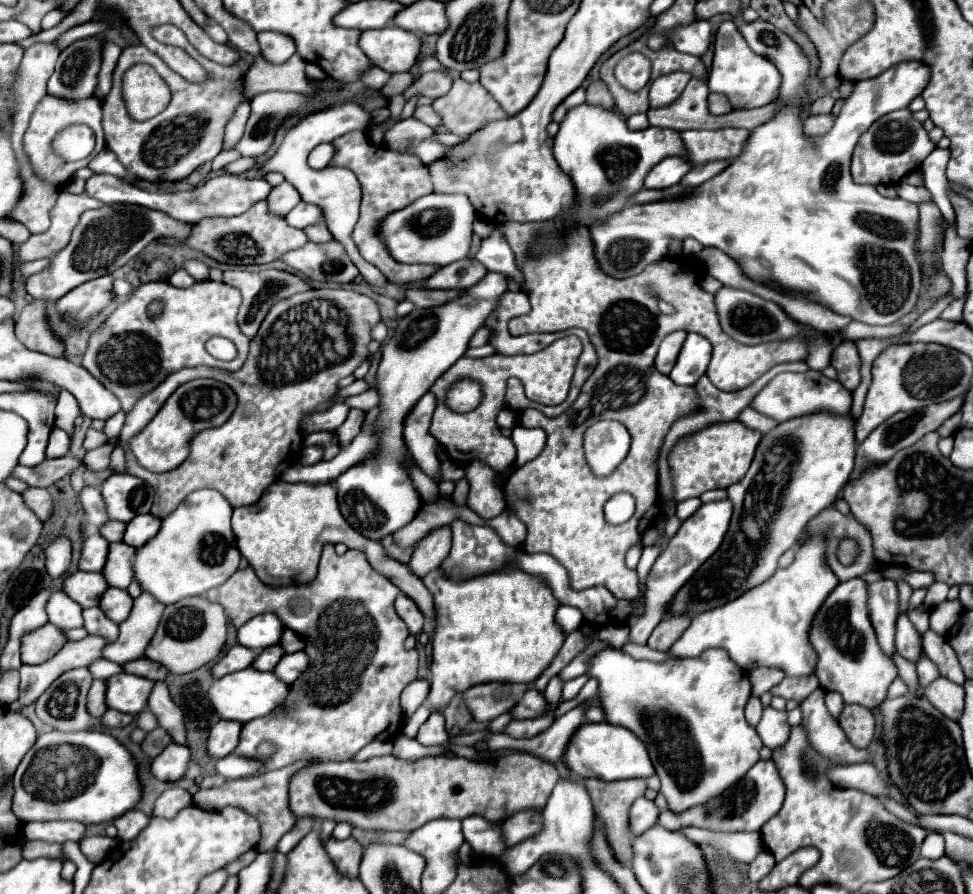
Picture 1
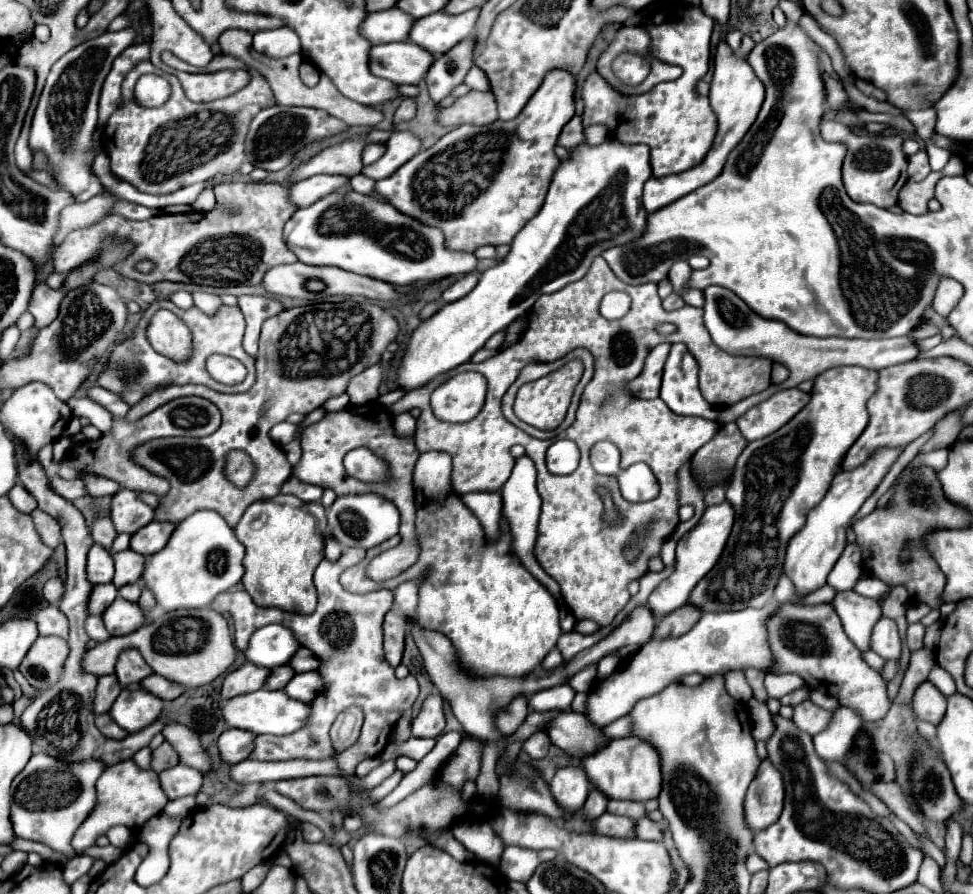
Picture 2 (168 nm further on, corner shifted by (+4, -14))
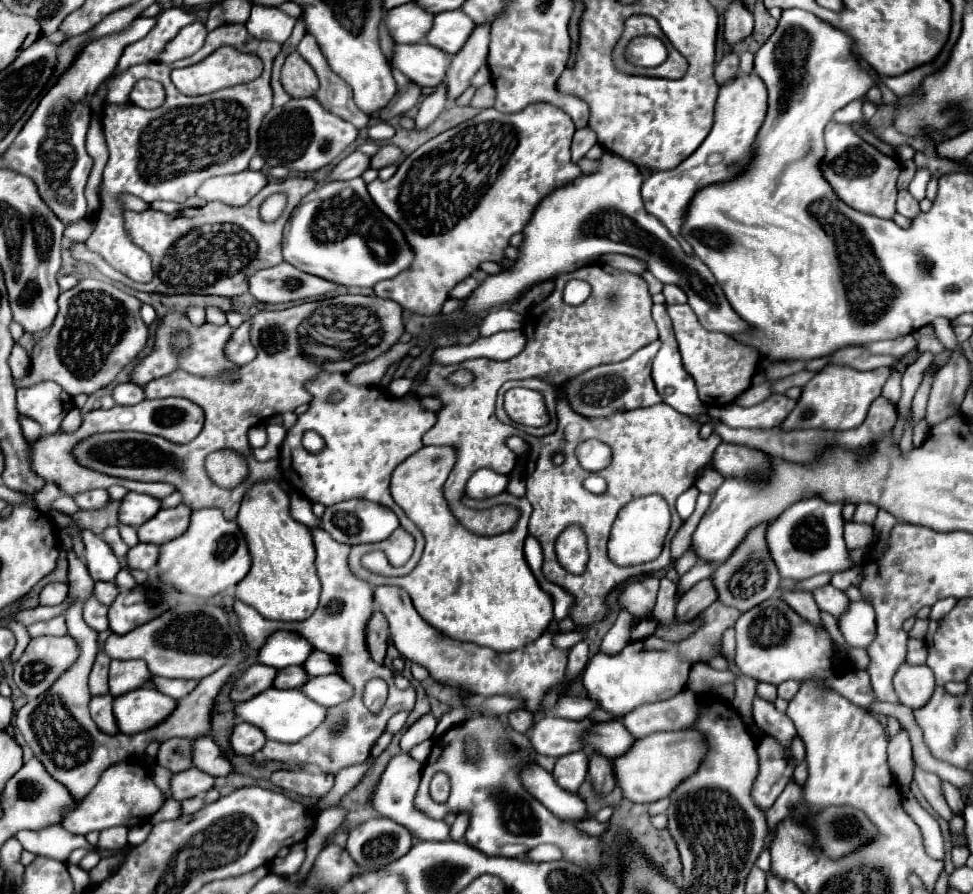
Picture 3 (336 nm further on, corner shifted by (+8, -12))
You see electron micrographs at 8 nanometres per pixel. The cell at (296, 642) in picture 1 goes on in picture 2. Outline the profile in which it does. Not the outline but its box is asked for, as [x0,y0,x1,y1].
[289,648,321,672]

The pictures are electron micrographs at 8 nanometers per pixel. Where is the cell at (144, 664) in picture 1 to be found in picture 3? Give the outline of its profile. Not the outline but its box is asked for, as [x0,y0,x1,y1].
[153,676,197,700]

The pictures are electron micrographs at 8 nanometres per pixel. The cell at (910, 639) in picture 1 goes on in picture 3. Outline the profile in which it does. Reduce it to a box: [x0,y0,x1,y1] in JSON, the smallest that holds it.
[839,602,877,648]

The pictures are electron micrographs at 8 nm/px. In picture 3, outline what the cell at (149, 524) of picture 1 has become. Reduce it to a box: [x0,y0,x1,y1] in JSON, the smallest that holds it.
[137,506,191,546]

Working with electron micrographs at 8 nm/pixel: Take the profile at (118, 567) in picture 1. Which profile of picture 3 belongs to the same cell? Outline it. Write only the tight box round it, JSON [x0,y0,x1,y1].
[125,544,159,570]

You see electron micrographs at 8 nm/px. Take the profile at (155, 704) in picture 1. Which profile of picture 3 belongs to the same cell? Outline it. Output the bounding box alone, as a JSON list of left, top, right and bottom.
[193,736,233,778]

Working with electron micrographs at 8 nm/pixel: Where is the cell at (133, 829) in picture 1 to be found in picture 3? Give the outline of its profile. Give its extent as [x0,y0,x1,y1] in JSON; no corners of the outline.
[97,828,127,848]

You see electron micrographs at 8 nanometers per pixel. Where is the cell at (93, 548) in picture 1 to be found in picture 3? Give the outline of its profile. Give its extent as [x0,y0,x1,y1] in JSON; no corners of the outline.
[83,532,121,582]

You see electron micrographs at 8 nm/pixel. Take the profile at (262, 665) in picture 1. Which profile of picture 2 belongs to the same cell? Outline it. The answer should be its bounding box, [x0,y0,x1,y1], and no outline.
[265,666,295,690]

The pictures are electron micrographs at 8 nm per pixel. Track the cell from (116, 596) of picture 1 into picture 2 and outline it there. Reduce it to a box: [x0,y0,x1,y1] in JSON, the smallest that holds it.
[103,598,145,636]

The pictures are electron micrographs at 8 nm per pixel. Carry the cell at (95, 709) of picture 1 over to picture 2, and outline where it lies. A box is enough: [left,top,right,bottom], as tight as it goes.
[93,674,121,714]

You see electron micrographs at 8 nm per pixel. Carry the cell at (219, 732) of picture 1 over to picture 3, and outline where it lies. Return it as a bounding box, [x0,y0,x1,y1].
[231,722,267,754]

